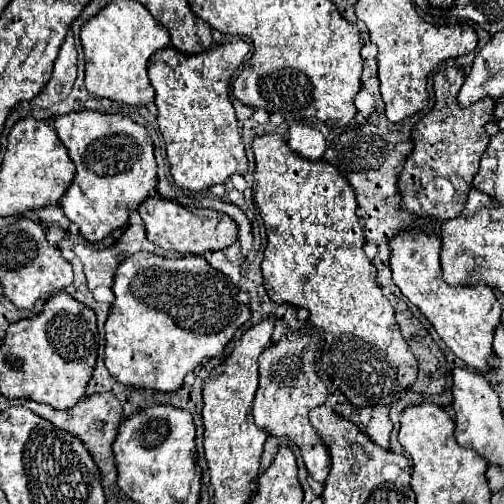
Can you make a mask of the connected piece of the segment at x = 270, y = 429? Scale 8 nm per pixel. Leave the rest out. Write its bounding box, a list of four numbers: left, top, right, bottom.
[254,328,330,484]

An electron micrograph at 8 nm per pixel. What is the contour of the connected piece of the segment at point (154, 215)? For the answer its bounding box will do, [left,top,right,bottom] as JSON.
[138,198,238,256]

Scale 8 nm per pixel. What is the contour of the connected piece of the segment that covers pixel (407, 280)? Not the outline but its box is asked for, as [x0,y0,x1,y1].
[390,230,500,372]

